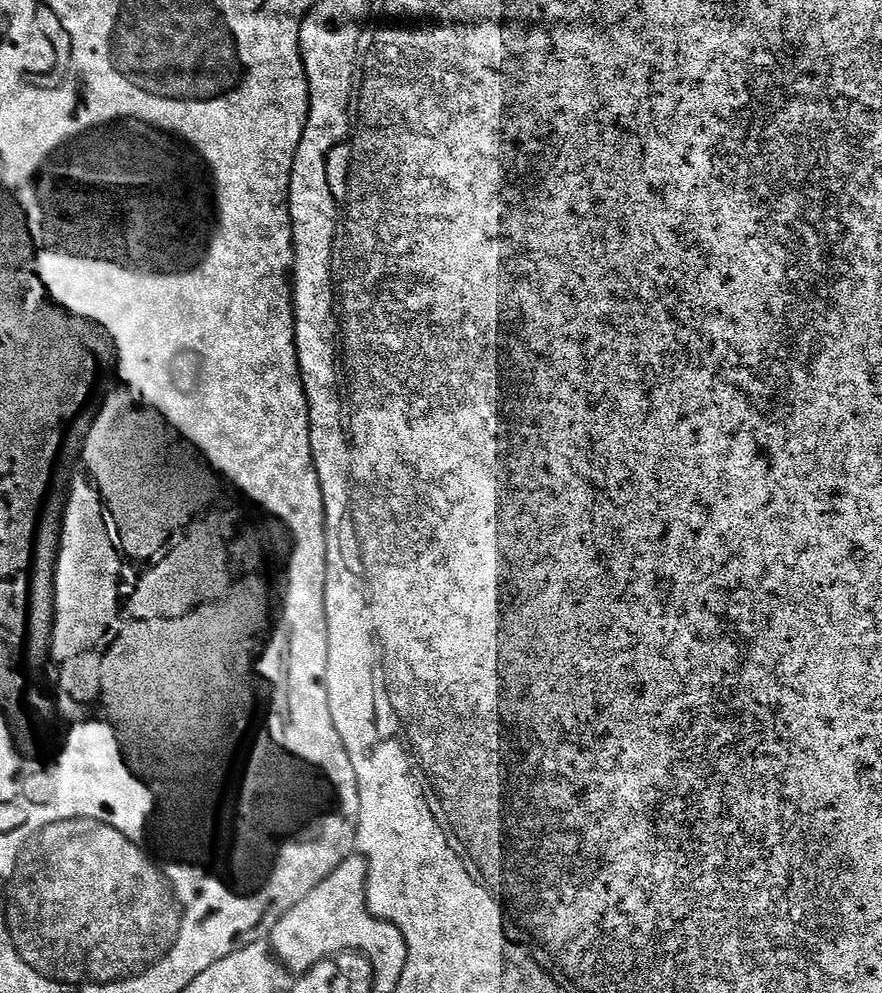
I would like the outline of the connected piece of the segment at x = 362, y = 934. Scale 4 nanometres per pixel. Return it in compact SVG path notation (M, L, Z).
M346 858L327 878L302 902L288 909L279 917L272 928L270 948L275 959L289 973L309 972L321 960L340 955L341 952L358 952L369 958L375 957L376 948L384 944L380 937L381 921L368 913L364 899L364 882L368 874L367 863L363 859Z

